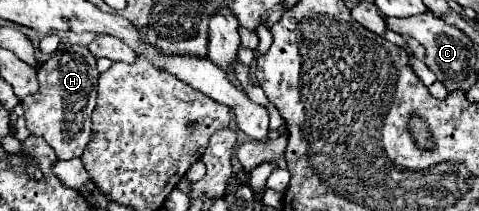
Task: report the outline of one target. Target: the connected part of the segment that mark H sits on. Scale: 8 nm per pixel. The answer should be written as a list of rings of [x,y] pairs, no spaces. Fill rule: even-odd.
[[[69,46],[69,50],[57,50],[45,64],[41,64],[37,72],[37,94],[21,100],[29,132],[45,138],[55,150],[57,160],[79,158],[91,140],[91,112],[97,98],[97,78],[99,72],[93,54],[83,46]]]

